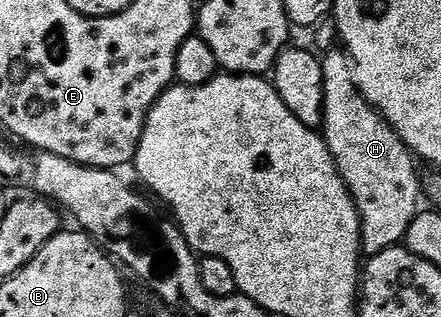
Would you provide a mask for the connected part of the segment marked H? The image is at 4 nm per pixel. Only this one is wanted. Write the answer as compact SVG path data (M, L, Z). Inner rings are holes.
M332 51L323 53L322 63L324 65L324 123L322 125L322 135L326 142L326 146L330 150L330 154L334 158L338 174L344 179L344 185L348 187L348 192L352 196L352 200L355 202L356 209L360 215L360 246L363 255L371 258L377 256L382 250L397 247L397 245L403 241L405 234L408 233L410 222L416 215L418 215L418 207L416 208L416 203L419 202L420 196L422 200L422 180L420 184L419 178L416 177L417 161L414 159L412 153L409 152L408 147L398 138L398 134L395 130L384 121L384 117L364 99L364 93L360 91L355 75L350 78L342 78L342 72L340 72L338 80L332 82Z

